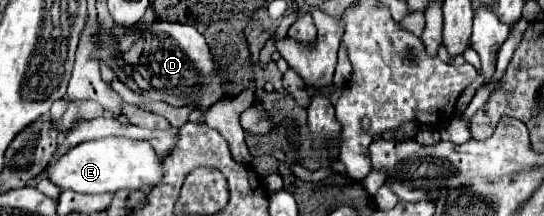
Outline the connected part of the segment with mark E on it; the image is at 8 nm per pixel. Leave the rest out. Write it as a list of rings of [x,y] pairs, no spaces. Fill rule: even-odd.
[[[102,137],[76,145],[64,157],[52,161],[46,173],[60,189],[72,189],[76,193],[116,193],[120,189],[140,191],[142,187],[156,187],[164,177],[162,165],[164,163],[152,149],[150,141],[130,137]]]

